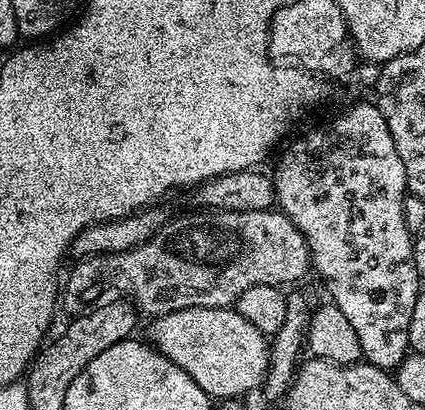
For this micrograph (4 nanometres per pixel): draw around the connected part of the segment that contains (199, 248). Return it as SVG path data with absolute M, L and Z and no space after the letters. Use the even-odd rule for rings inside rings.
M264 209L263 211L197 211L186 217L177 217L174 221L166 220L158 229L157 234L144 241L142 245L131 247L118 253L100 253L98 257L82 257L77 266L69 273L69 278L63 281L63 305L70 309L70 314L82 312L81 300L88 289L96 285L113 284L122 289L128 300L142 314L156 315L170 313L182 305L198 305L199 307L219 307L227 309L236 306L239 295L247 291L247 287L256 285L276 285L289 287L292 281L297 281L305 272L310 272L311 258L309 244L305 236L297 230L295 223L280 211Z

